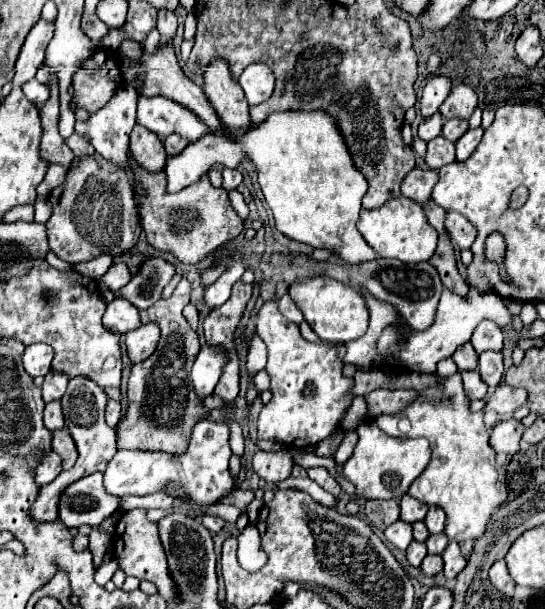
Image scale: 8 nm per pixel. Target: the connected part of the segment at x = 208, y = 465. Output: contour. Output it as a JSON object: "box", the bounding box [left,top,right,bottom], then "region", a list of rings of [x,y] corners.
{"box":[104,420,234,506],"region":[[[202,420],[196,424],[192,432],[190,446],[186,454],[172,456],[166,452],[144,452],[144,450],[118,450],[104,470],[104,488],[110,496],[124,494],[152,494],[162,490],[166,482],[176,482],[190,494],[190,500],[198,506],[216,504],[222,496],[226,496],[234,488],[234,478],[228,470],[228,460],[232,456],[230,450],[230,428],[226,424],[216,424],[210,420]]]}

